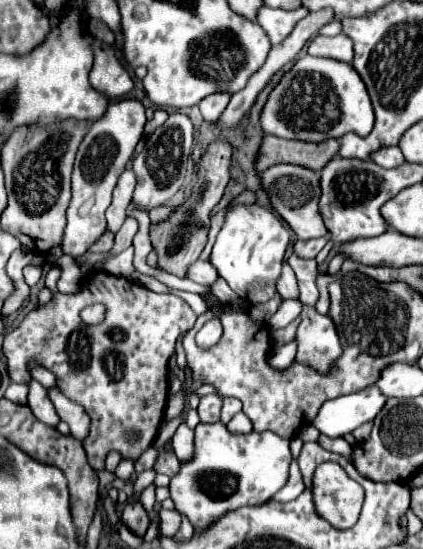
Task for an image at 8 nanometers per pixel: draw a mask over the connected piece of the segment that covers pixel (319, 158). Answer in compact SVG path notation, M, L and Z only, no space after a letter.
M262 136L260 154L256 158L254 168L258 172L274 166L274 164L298 164L310 170L320 172L326 162L330 162L338 154L338 142L328 140L320 144L312 142L294 142L294 140L280 140L276 136Z

